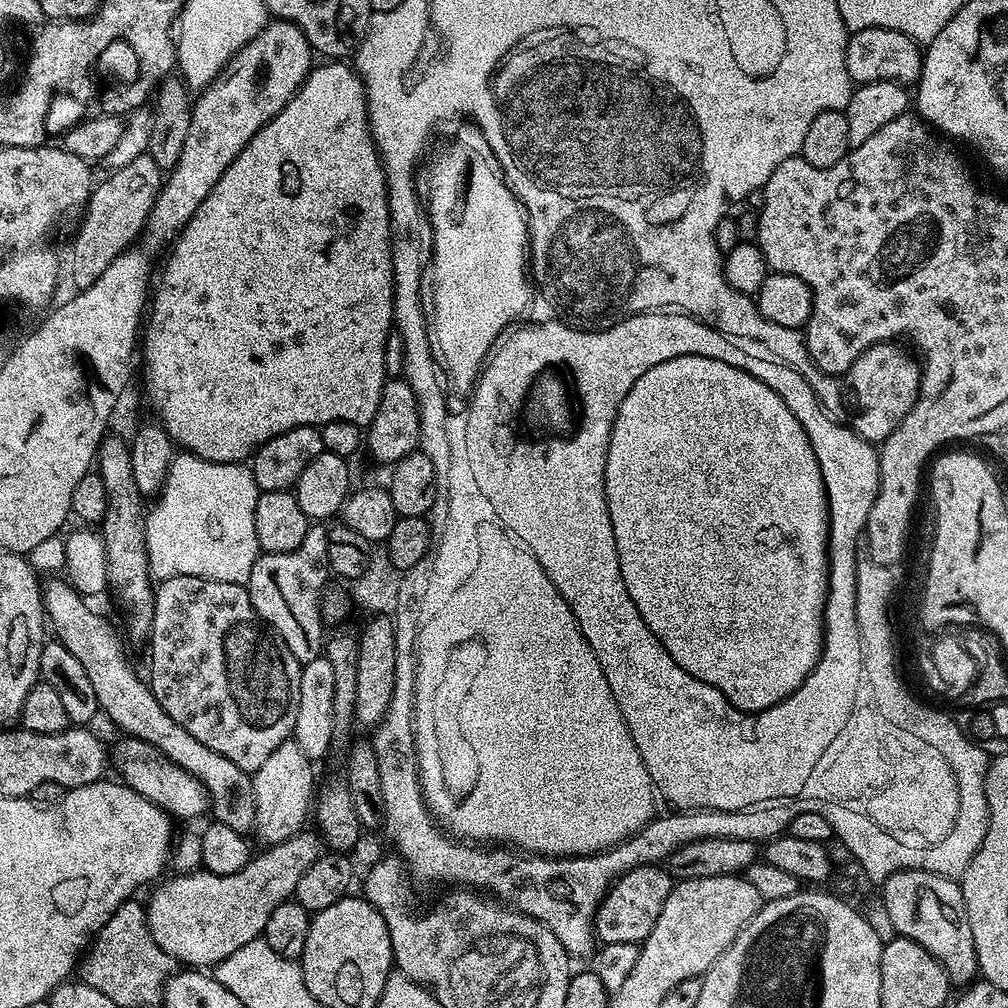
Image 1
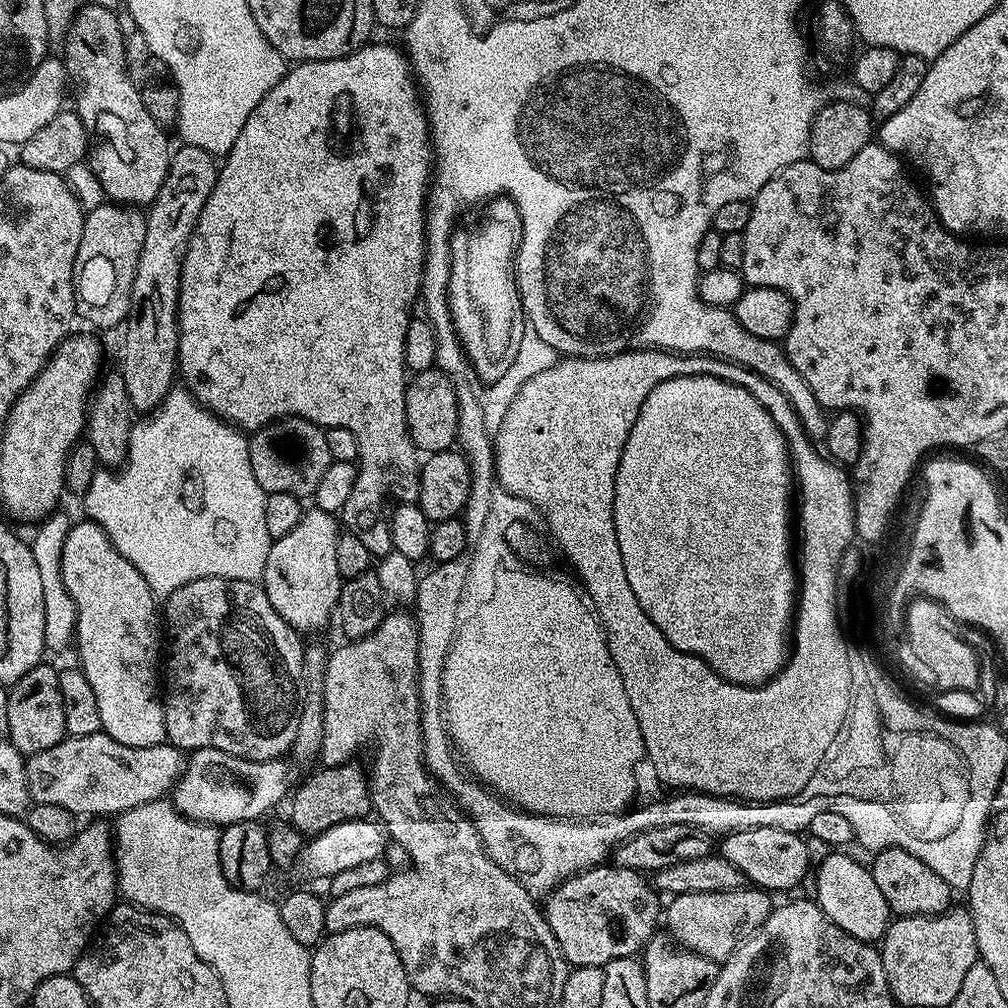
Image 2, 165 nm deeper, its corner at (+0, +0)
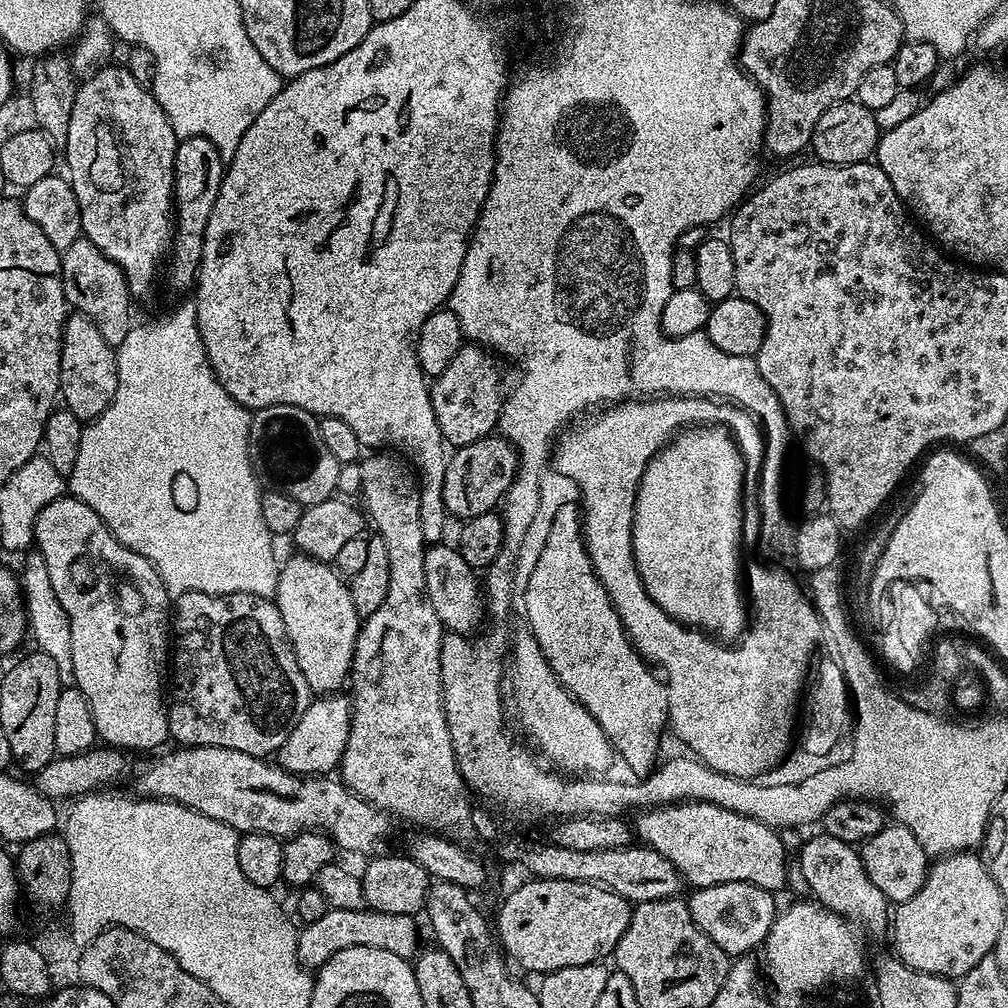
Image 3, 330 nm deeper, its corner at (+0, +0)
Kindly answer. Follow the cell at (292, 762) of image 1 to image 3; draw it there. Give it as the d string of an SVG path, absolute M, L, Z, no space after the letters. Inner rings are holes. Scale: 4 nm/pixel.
M295 555L283 561L274 599L309 693L316 698L331 696L349 683L362 617L354 610L345 577L331 563Z

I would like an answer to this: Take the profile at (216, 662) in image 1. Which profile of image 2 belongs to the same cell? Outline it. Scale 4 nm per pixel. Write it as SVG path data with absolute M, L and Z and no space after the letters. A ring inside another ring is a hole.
M217 576L186 582L163 601L162 624L166 629L162 699L167 743L181 750L213 748L247 760L278 760L291 753L304 705L305 645L270 606L263 587L250 580Z

